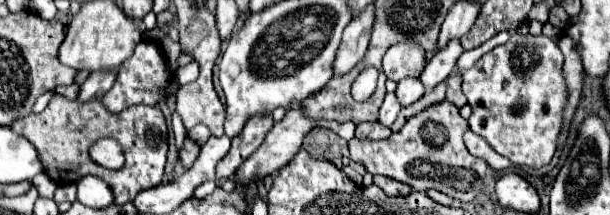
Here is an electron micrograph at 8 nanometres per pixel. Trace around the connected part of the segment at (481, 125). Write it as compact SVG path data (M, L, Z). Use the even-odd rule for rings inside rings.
M512 35L508 43L482 55L472 69L462 75L462 91L472 107L468 119L470 129L516 165L534 169L548 165L556 151L566 101L562 63L564 57L556 41L544 35ZM524 55L530 55L528 61Z

